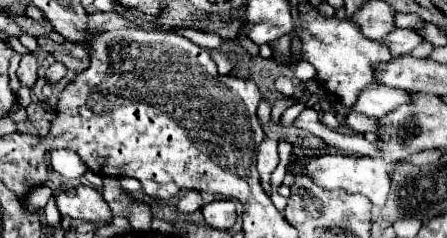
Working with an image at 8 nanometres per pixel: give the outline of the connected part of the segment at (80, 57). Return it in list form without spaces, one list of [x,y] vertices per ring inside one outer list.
[[[38,37],[38,45],[52,53],[56,61],[64,63],[68,69],[74,73],[80,73],[90,65],[88,61],[88,41],[64,41],[64,43],[54,43],[48,37]]]

